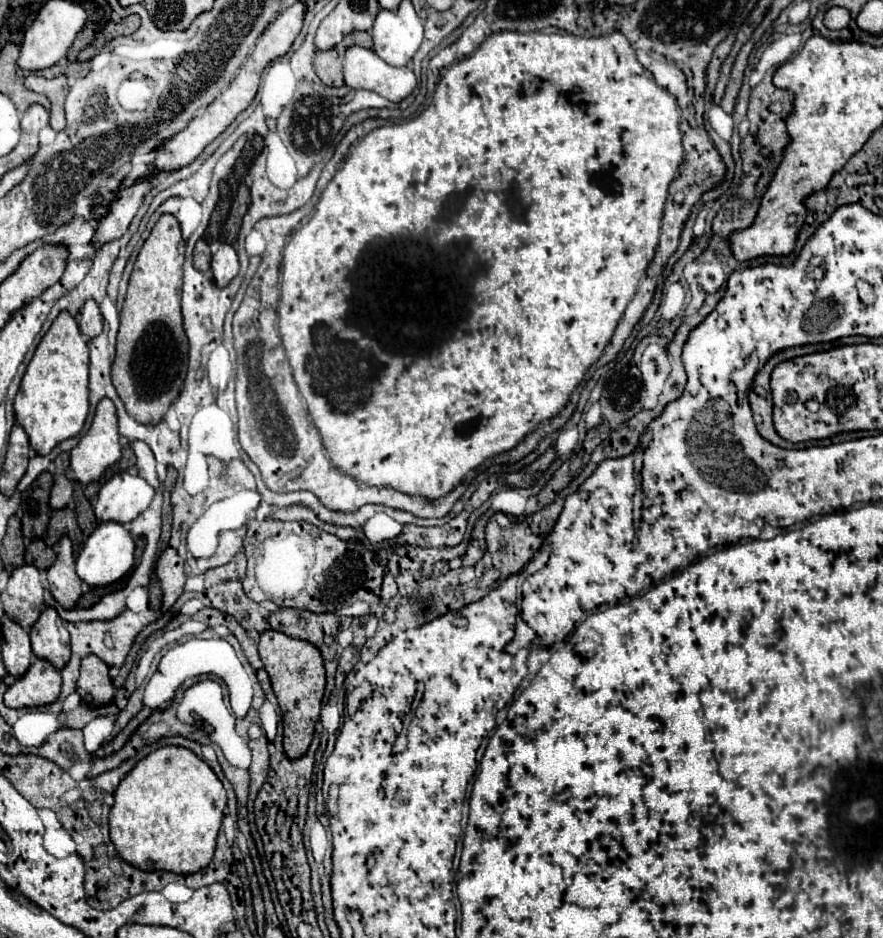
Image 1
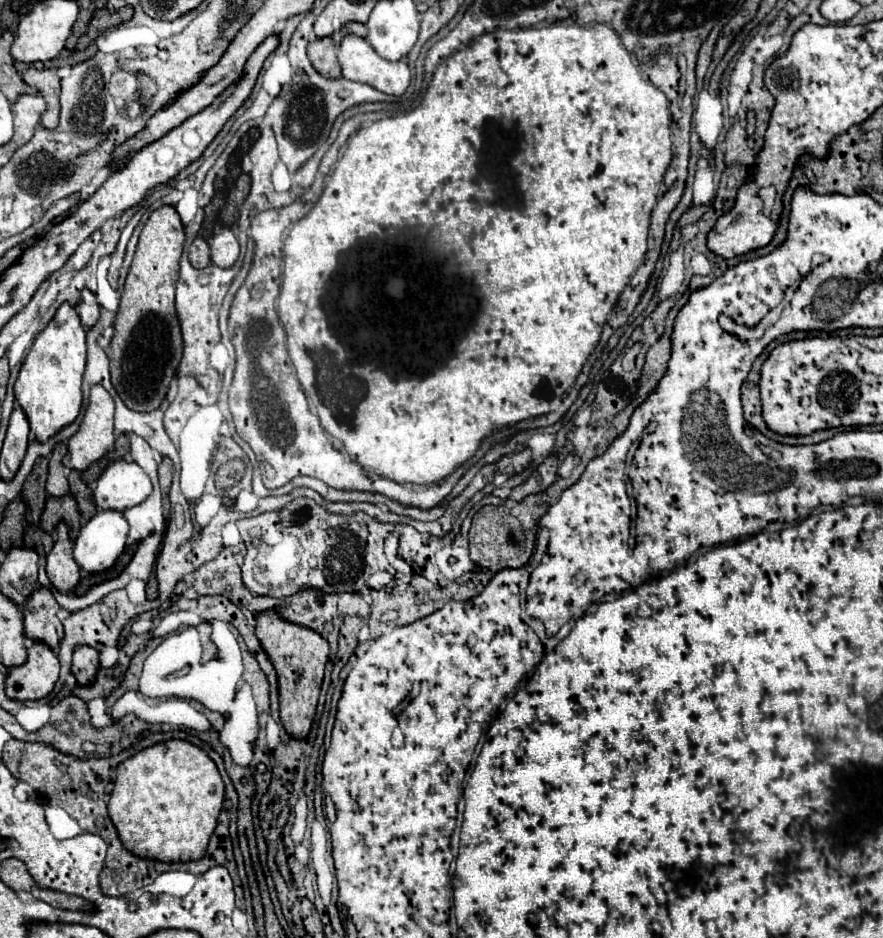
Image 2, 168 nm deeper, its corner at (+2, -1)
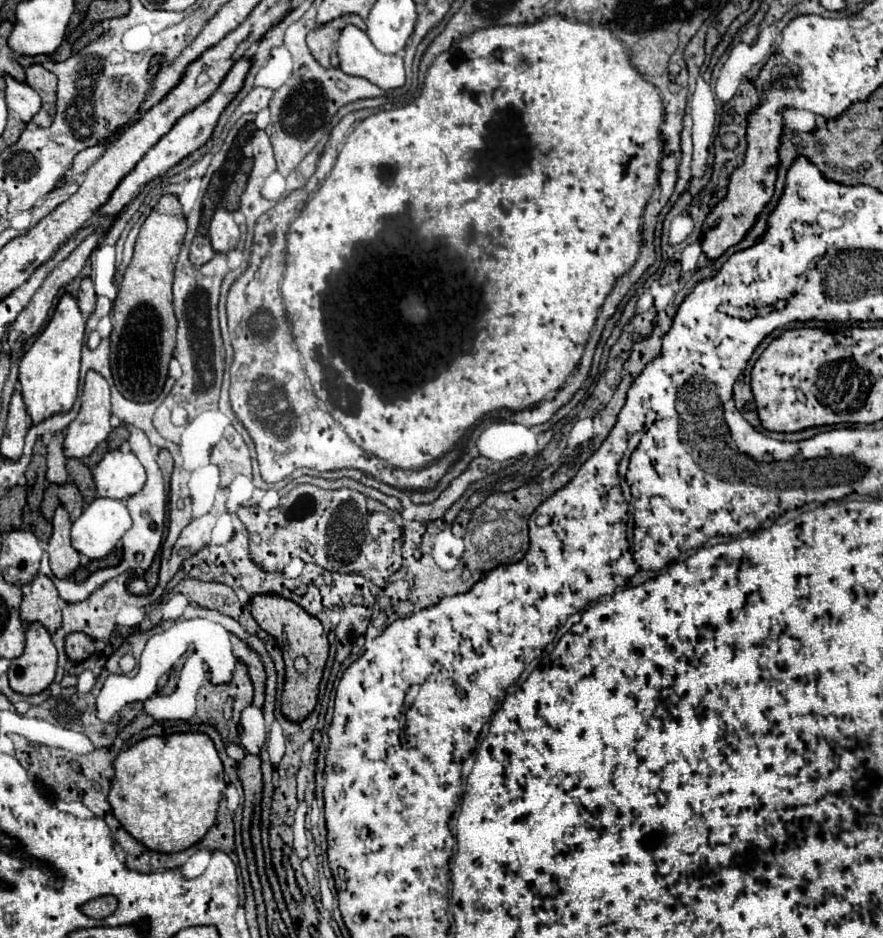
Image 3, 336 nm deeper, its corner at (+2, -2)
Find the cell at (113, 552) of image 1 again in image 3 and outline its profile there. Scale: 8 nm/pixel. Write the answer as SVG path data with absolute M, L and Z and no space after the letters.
M97 497L91 505L85 507L81 517L73 523L73 527L71 527L71 543L85 557L89 557L89 559L103 559L115 549L117 541L123 537L123 533L129 527L131 527L131 515L129 515L129 511L127 511L123 501Z

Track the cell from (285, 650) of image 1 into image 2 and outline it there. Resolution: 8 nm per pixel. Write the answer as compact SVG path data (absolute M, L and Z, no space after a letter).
M261 612L257 614L257 626L255 634L263 644L263 650L269 654L277 678L279 678L279 704L281 704L281 722L293 738L307 738L317 700L319 700L319 690L323 682L323 670L327 664L327 654L329 654L329 644L319 636L319 632L311 632L311 628L303 628L297 624L291 624L283 620L277 612Z

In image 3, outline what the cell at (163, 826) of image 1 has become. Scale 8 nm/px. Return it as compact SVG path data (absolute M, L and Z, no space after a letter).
M175 733L167 737L147 737L119 753L113 763L115 779L109 791L109 805L123 829L157 853L177 853L197 845L213 827L217 807L225 789L223 765L213 741L205 733Z

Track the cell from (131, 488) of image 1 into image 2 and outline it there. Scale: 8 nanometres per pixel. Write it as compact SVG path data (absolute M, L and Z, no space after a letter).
M115 460L95 482L93 494L97 508L125 510L141 504L151 494L151 480L139 464Z

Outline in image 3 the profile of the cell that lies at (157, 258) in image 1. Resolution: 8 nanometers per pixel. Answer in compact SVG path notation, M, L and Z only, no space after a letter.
M163 195L139 231L133 259L111 309L111 371L115 387L129 401L155 401L167 381L167 367L175 351L177 335L171 283L185 231L185 215L177 197Z

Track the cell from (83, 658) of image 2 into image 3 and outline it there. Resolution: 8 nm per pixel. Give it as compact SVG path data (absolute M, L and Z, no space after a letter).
M71 633L65 641L65 653L73 663L81 663L95 653L93 639L89 639L85 633Z

